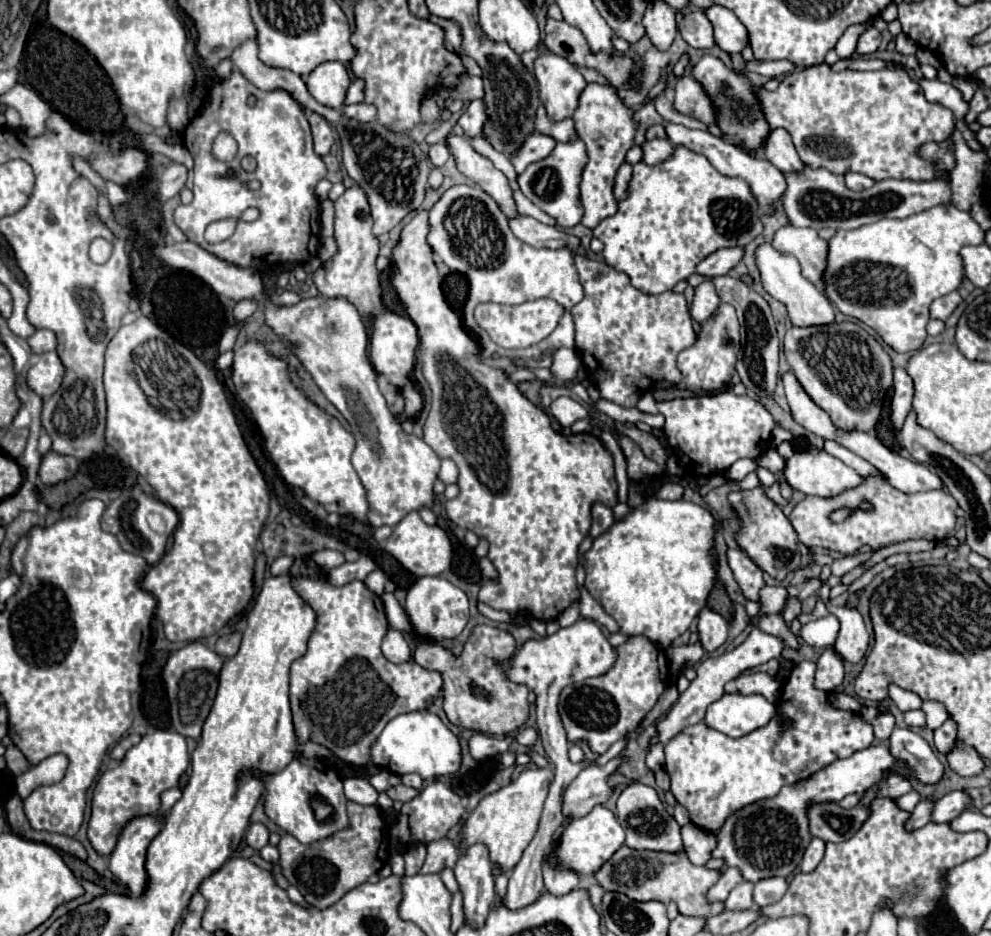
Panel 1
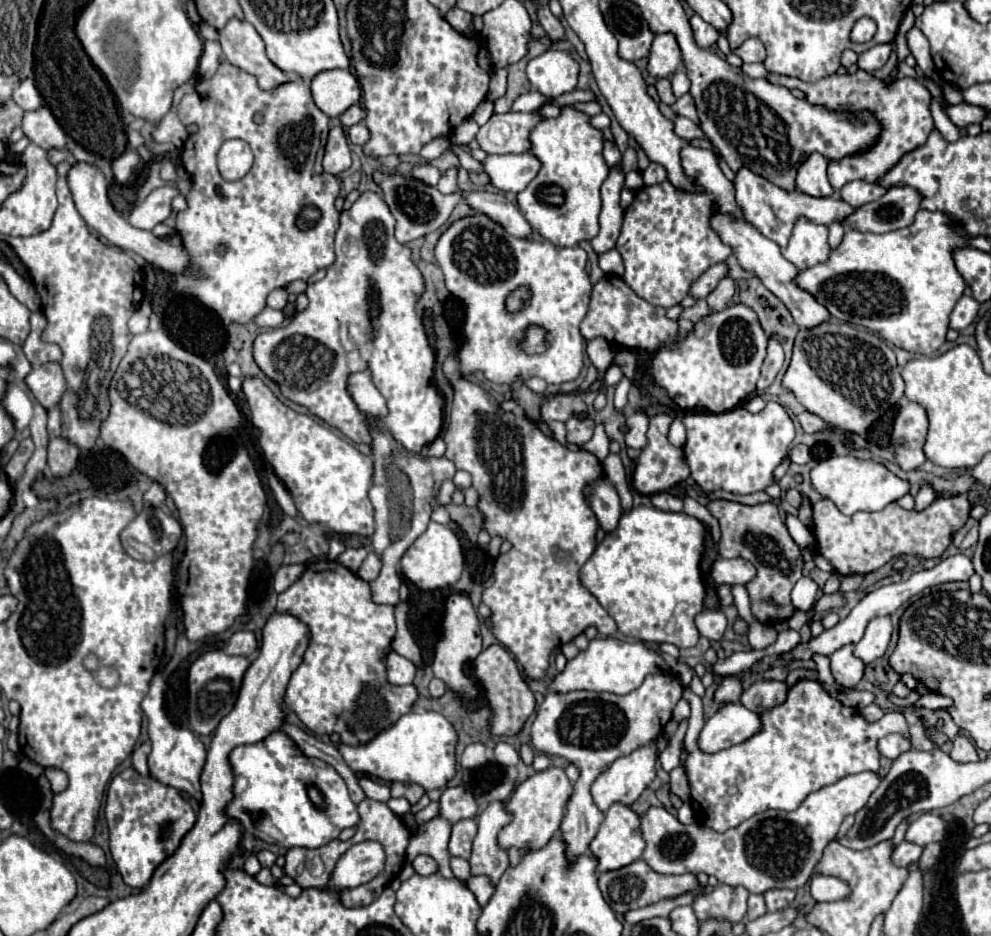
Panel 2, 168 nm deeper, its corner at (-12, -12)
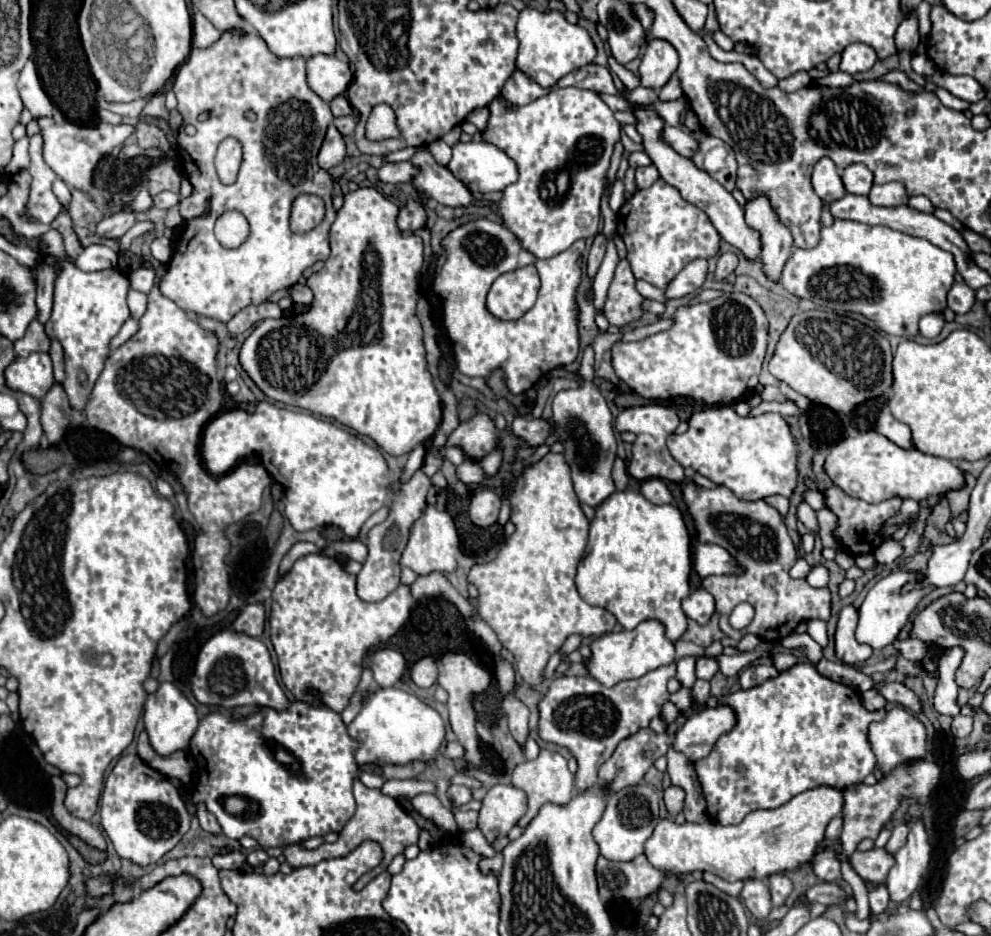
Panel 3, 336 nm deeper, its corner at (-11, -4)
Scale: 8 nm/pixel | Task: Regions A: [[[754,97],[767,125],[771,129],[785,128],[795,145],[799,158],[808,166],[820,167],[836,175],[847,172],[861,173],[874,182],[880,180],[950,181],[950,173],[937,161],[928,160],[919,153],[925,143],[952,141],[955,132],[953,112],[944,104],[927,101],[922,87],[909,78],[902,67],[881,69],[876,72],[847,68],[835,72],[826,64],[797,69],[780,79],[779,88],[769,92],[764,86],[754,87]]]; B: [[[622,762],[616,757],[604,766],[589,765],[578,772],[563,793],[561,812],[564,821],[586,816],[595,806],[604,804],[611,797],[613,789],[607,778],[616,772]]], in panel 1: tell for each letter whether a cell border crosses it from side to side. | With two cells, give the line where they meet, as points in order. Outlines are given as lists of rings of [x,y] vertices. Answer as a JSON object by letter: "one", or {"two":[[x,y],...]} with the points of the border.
{"A":"one","B":"one"}

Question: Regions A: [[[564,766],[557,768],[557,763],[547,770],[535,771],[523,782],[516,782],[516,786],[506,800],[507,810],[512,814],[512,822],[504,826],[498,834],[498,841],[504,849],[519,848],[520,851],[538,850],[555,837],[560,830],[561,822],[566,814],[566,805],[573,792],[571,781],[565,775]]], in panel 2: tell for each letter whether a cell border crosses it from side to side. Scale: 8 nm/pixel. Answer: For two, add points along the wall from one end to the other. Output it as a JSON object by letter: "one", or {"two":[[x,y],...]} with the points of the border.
{"A":"one"}

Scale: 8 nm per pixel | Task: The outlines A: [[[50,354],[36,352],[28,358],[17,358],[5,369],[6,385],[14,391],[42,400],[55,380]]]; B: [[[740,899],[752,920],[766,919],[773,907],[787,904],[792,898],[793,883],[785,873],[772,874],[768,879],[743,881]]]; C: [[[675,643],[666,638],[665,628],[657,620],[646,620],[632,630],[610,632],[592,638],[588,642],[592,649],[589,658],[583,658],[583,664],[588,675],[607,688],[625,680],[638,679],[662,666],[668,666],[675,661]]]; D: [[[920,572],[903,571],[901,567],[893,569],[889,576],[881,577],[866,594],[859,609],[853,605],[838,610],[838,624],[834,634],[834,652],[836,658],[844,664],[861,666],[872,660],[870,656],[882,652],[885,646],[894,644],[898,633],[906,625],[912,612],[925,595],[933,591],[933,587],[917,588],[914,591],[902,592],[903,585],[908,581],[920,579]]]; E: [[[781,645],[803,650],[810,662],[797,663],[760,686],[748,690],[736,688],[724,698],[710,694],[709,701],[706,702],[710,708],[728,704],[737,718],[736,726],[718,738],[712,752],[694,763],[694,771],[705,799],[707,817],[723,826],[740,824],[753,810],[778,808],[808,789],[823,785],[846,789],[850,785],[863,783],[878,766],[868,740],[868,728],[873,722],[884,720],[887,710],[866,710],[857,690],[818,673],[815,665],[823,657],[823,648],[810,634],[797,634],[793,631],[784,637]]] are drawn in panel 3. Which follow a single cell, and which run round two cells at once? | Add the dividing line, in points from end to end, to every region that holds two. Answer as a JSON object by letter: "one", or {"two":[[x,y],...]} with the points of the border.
{"A":"one","B":{"two":[[765,880],[769,894],[772,907]]},"C":"one","D":{"two":[[857,609],[858,618],[854,632],[855,639],[861,643],[867,643],[874,652]]},"E":"one"}

